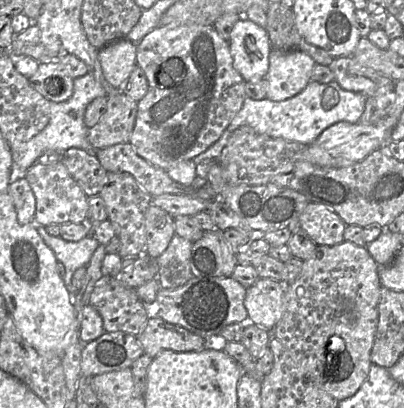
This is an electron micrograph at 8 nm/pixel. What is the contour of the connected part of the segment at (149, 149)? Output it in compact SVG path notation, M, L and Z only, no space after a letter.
M158 26L137 43L136 65L146 75L148 90L137 102L129 143L140 157L166 172L213 145L246 99L245 81L233 66L228 42L212 26Z

